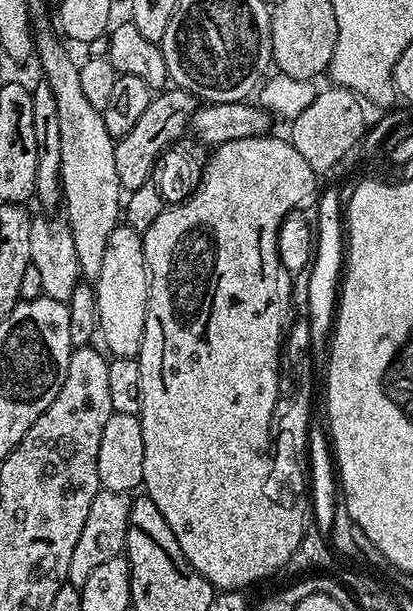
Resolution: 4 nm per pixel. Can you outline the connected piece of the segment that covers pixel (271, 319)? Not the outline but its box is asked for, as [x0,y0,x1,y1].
[136,136,318,591]

